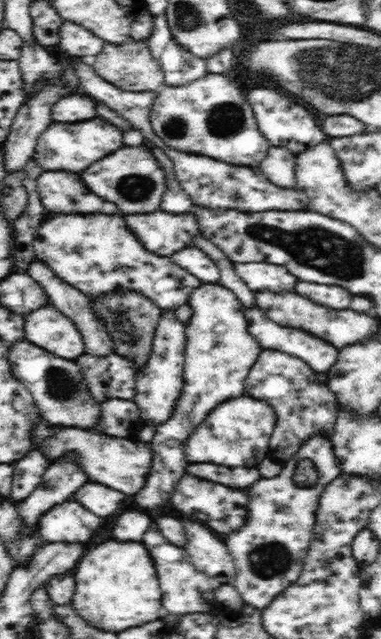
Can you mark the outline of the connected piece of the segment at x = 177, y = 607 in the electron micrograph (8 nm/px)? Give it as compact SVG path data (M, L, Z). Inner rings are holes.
M156 524L150 526L150 530L144 534L142 540L150 552L150 556L156 562L156 570L158 570L158 580L160 580L160 588L162 588L162 604L164 608L173 615L208 613L218 611L216 608L216 600L214 598L214 590L221 584L218 580L210 578L204 572L198 572L190 560L188 554L184 552L184 548L178 548L174 544L170 544L158 530Z

